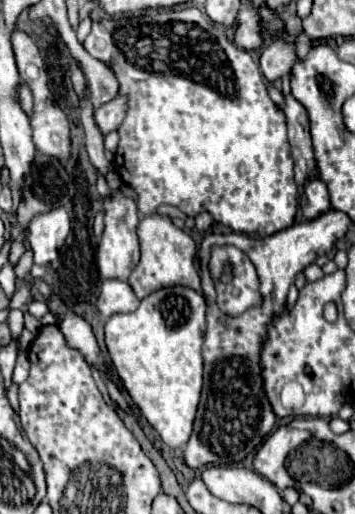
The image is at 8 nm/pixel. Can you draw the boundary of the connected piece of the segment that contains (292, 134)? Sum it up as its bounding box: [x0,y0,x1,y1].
[285,94,315,184]

